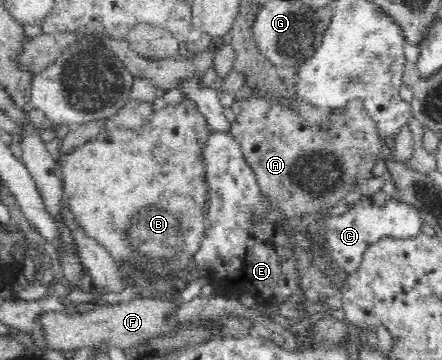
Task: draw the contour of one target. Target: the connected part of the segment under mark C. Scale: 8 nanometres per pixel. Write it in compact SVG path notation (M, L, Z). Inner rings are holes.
M397 198L375 206L373 200L361 200L341 216L326 218L325 237L336 264L347 274L354 273L364 261L364 252L383 239L405 239L418 236L424 222L419 212Z

